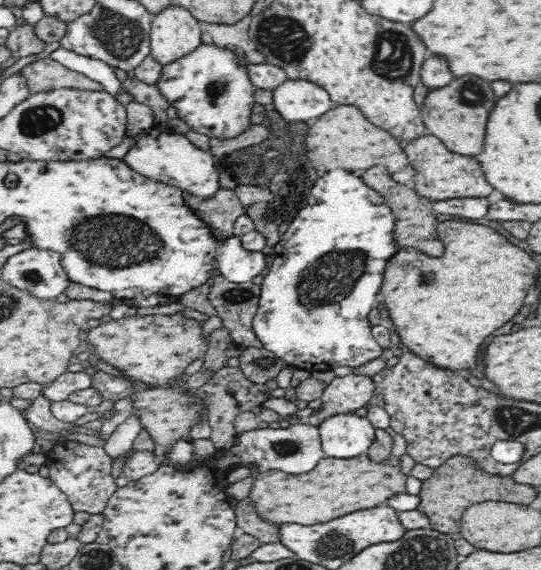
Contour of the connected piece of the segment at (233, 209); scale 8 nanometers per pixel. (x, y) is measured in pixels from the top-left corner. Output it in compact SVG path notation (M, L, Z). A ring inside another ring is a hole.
M221 187L212 197L201 198L189 193L182 195L183 201L191 211L211 229L211 235L217 241L234 235L234 222L239 215L245 214L239 198L231 189Z

